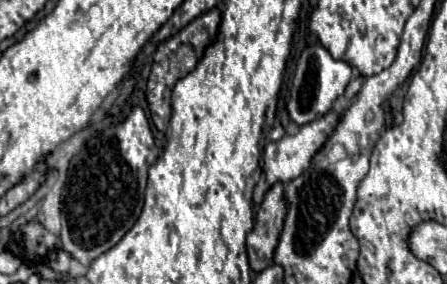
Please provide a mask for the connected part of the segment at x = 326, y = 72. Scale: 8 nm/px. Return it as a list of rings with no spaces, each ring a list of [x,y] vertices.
[[[319,43],[303,49],[297,69],[295,69],[295,77],[293,77],[291,99],[287,103],[287,113],[289,113],[291,121],[295,121],[301,127],[301,125],[307,125],[307,123],[323,117],[325,113],[329,113],[333,101],[343,95],[351,75],[353,75],[353,69],[349,65],[345,65],[345,61],[335,61],[329,55],[329,51],[325,47],[321,47]]]

